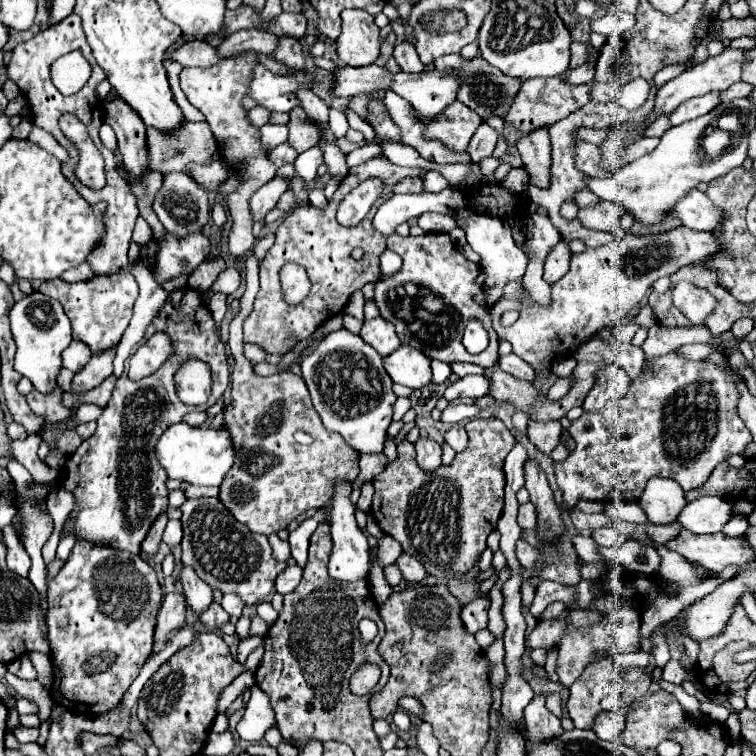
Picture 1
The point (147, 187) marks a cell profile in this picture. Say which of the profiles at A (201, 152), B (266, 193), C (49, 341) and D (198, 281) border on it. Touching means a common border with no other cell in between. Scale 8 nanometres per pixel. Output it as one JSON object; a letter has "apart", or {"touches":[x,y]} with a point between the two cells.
{"A":{"touches":[157,171]},"B":"apart","C":"apart","D":"apart"}

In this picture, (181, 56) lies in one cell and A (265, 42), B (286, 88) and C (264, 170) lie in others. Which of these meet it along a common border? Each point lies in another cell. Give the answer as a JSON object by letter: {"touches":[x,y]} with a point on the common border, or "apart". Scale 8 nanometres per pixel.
{"A":{"touches":[216,54]},"B":"apart","C":{"touches":[202,67]}}

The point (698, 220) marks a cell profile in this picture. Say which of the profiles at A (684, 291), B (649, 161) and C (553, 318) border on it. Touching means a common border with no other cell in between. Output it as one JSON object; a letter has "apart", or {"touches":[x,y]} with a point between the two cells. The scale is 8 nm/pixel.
{"A":"apart","B":{"touches":[682,199]},"C":{"touches":[696,230]}}

